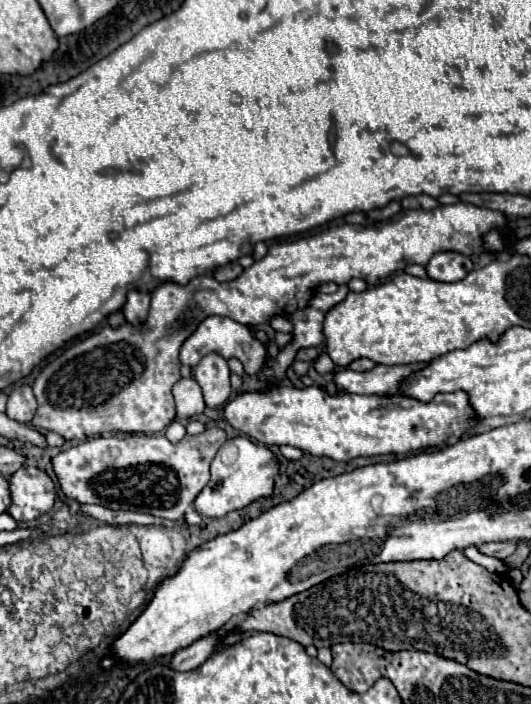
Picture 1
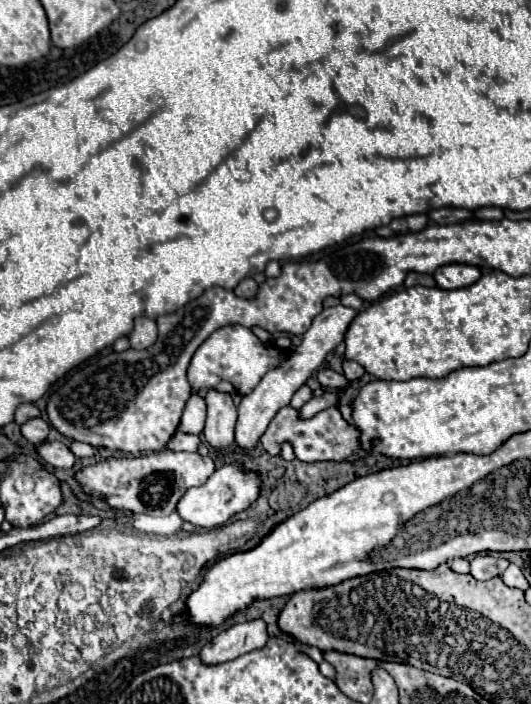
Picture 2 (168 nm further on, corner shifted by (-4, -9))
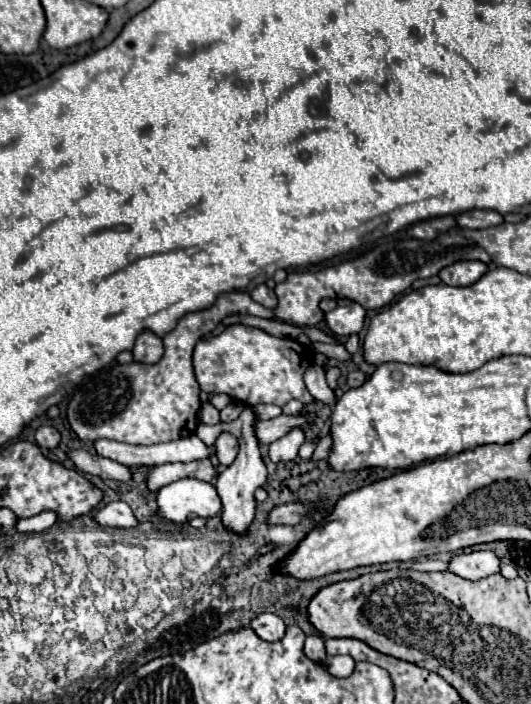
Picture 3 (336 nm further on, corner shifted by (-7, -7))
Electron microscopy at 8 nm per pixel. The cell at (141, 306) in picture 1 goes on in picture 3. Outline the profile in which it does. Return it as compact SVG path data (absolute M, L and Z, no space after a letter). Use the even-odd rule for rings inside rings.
M142 331L136 339L136 345L132 349L134 353L134 361L140 361L140 363L156 363L164 349L162 349L162 337L158 337L156 333L152 331Z

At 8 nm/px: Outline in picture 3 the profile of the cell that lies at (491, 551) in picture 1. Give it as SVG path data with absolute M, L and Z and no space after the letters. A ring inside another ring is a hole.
M492 551L462 553L450 561L448 571L460 575L462 579L480 581L480 579L486 579L490 575L500 573L500 557Z

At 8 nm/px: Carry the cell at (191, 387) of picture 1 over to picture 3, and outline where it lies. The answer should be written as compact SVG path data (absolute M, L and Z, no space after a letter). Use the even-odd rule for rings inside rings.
M204 401L202 403L202 407L198 409L198 425L216 425L216 423L220 423L220 415L218 415L218 409L212 405L212 403L208 403L208 401Z

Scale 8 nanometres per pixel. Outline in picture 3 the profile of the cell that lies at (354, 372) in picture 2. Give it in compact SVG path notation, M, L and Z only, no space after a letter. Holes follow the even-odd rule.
M312 343L312 347L318 351L318 353L324 353L326 357L332 357L336 361L352 361L352 355L346 351L344 345L336 345L336 343Z

